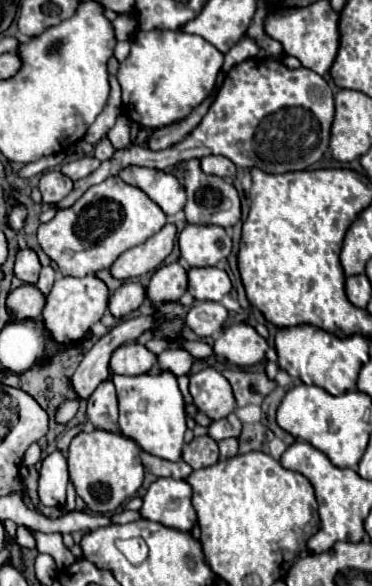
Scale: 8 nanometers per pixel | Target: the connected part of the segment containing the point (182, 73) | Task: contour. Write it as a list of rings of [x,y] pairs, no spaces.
[[[138,30],[132,38],[130,54],[118,70],[118,82],[124,88],[122,110],[130,120],[146,128],[174,124],[204,102],[222,64],[224,54],[202,36],[174,30]]]

